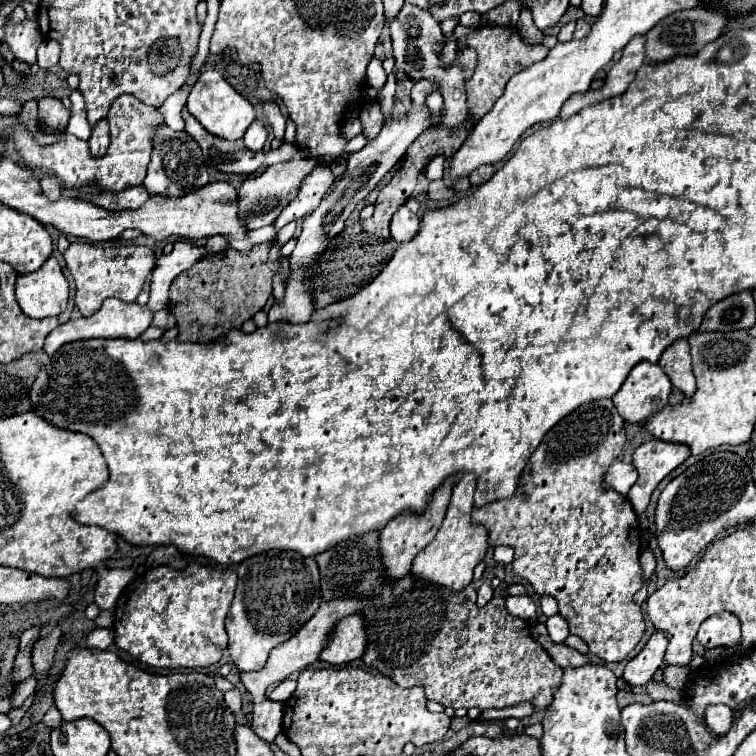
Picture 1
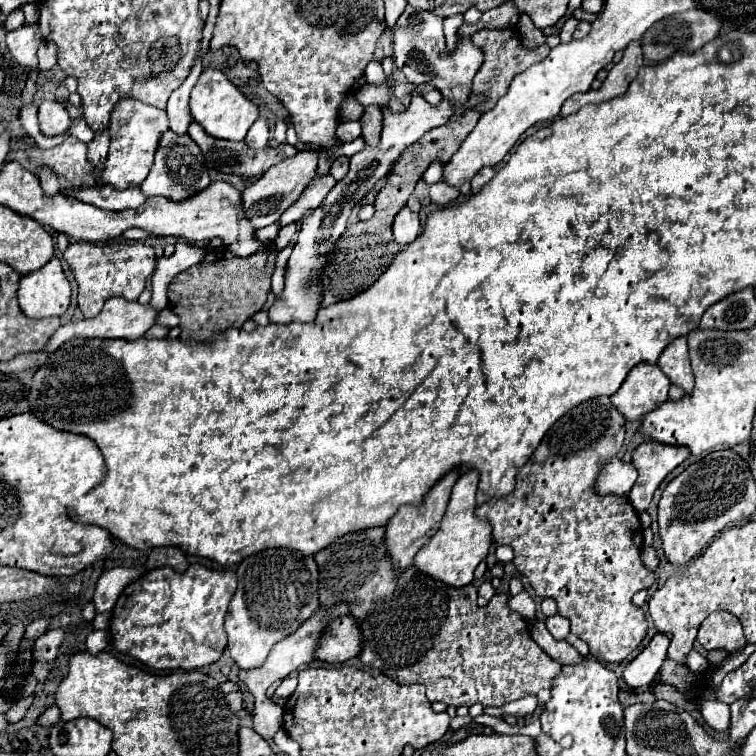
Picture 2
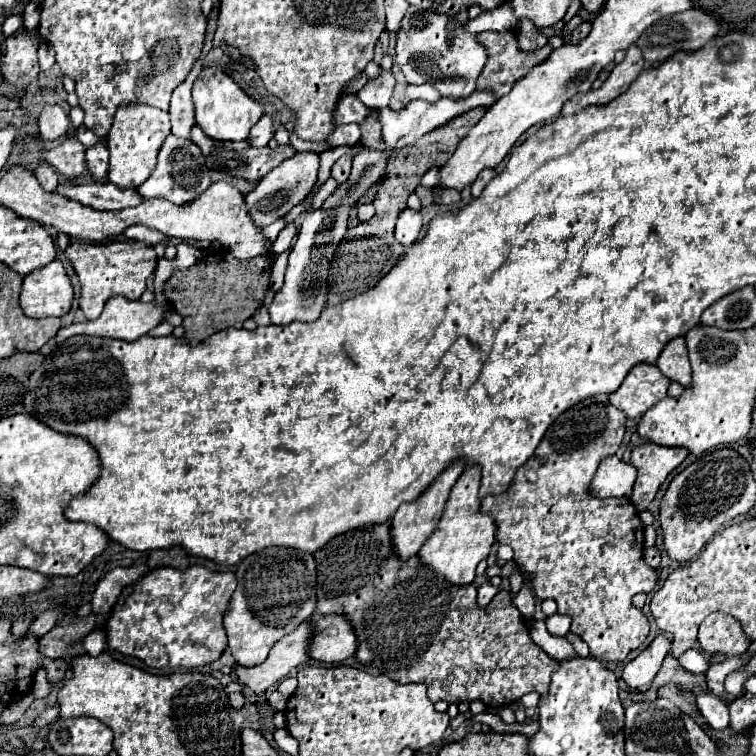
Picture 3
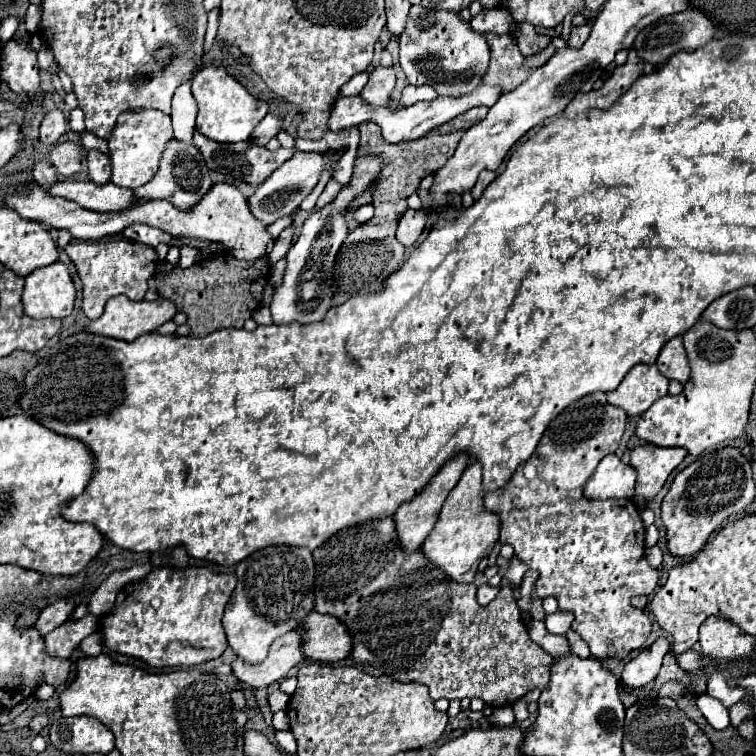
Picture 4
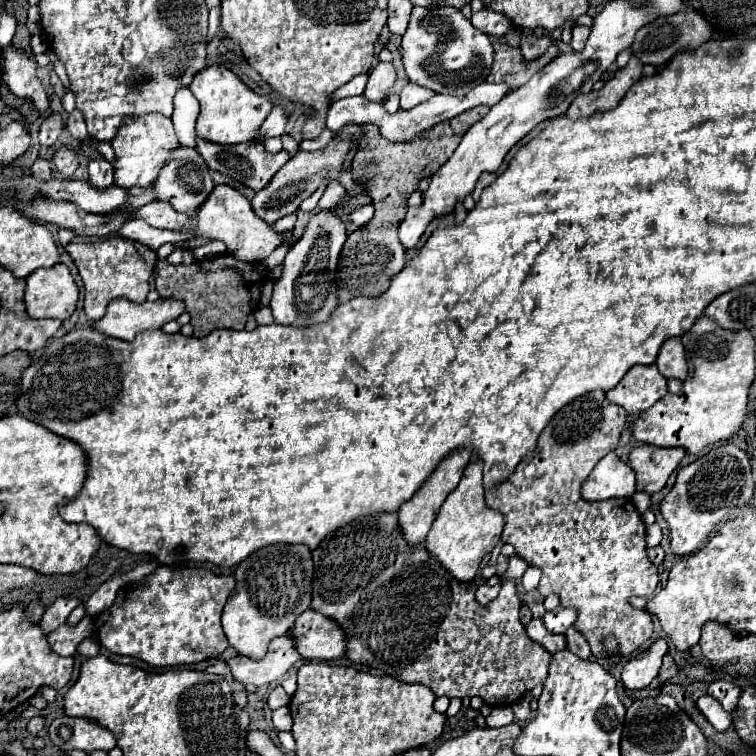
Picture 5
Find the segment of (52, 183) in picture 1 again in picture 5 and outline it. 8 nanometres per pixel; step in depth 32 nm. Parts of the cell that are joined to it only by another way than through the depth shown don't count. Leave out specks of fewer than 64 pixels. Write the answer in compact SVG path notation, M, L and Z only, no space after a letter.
M38 158L38 160L32 164L32 174L34 174L34 178L38 178L38 180L50 180L50 178L54 178L54 168L52 168L50 160Z

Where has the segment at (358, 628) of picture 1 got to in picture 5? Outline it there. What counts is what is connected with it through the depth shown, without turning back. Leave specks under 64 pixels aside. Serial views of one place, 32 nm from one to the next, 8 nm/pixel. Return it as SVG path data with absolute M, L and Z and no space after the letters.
M306 610L304 614L298 616L298 620L290 632L296 636L298 652L302 654L304 660L338 660L338 658L346 656L346 636L344 636L342 628L336 624L336 620L326 618L320 612Z

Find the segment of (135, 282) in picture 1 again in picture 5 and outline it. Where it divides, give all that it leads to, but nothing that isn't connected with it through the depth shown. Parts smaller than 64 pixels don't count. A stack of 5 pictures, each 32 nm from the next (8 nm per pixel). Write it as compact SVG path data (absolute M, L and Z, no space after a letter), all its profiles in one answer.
M122 236L104 240L78 240L66 246L66 252L74 260L78 274L84 282L84 312L90 320L100 320L112 298L124 296L132 302L144 302L148 294L148 280L154 274L156 252L140 242L124 240Z

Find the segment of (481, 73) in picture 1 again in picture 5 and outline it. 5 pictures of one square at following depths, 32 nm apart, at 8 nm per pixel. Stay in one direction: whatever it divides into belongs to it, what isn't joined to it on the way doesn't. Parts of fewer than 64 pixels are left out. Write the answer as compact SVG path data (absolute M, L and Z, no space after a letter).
M494 42L494 64L490 68L490 74L486 76L486 82L492 82L492 84L502 82L502 84L510 84L510 88L518 88L532 74L544 68L558 52L560 52L558 46L552 44L536 60L524 60L520 50L510 46L508 42Z

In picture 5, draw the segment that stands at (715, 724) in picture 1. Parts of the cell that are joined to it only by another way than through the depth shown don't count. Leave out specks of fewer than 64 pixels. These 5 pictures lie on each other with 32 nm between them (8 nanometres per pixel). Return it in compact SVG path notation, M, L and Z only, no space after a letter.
M704 694L704 696L698 698L696 706L698 706L698 710L706 716L706 720L708 720L710 724L716 724L716 730L718 730L718 732L724 732L724 730L732 724L730 714L722 708L722 704L720 704L716 698Z

